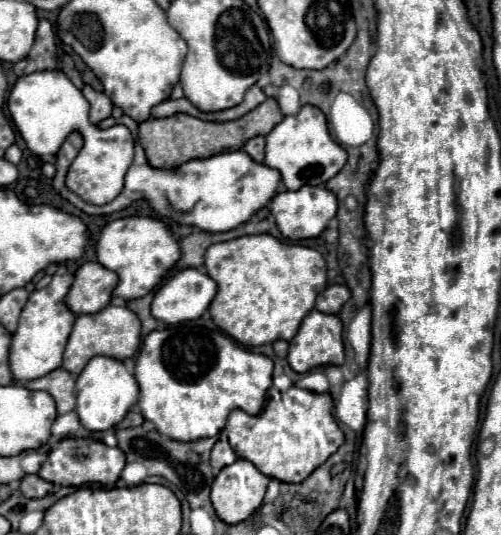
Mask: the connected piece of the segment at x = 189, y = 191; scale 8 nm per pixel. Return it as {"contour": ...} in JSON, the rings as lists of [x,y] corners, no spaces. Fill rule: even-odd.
{"contour":[[[137,143],[135,147],[135,159],[125,175],[125,187],[121,195],[117,195],[111,203],[97,207],[91,203],[85,203],[83,199],[75,197],[65,187],[65,175],[71,165],[74,156],[67,155],[60,148],[57,154],[57,175],[53,179],[53,189],[59,191],[63,199],[73,203],[77,209],[81,209],[87,215],[109,215],[113,211],[121,211],[129,207],[129,201],[139,201],[145,199],[149,207],[159,215],[159,217],[171,217],[171,213],[189,213],[197,209],[197,219],[195,225],[201,231],[209,233],[221,233],[239,227],[241,223],[249,221],[249,217],[259,211],[261,207],[267,205],[267,201],[275,195],[277,185],[279,185],[279,173],[263,163],[255,163],[245,151],[229,151],[229,153],[219,153],[207,159],[191,159],[179,167],[171,169],[155,169],[147,163],[145,155],[141,157],[141,145]]]}

